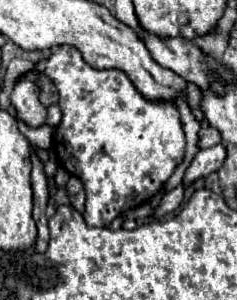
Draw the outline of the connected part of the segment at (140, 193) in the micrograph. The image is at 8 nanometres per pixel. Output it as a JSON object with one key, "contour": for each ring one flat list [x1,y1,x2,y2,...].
{"contour":[[60,46,46,62,46,74,58,88,62,122,54,132,54,152,60,166,80,178,86,192,84,220,88,226,108,226,116,216,148,202,184,160,184,130,172,102,150,102,130,82,122,70,96,70,82,60,74,46]]}

